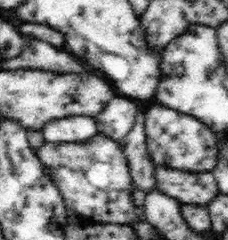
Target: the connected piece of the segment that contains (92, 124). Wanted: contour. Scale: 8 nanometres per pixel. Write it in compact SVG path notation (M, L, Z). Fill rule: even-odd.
M75 116L53 121L43 129L45 141L49 144L84 144L99 131L97 122L91 117Z

